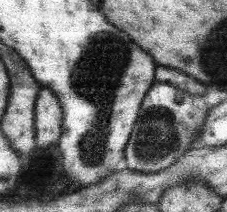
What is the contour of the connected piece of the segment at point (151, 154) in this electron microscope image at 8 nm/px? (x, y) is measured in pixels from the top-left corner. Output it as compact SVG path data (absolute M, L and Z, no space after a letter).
M156 82L149 90L147 97L145 97L144 102L142 103L139 119L137 120L133 134L131 135L131 141L129 141L128 147L126 148L127 167L139 171L140 173L159 173L160 171L169 169L171 166L175 165L178 162L178 159L181 156L184 156L190 149L200 147L197 143L197 140L199 140L199 130L206 124L210 110L211 108L209 108L209 105L205 102L203 96L191 95L191 93L183 91L181 88L175 87L170 83Z

